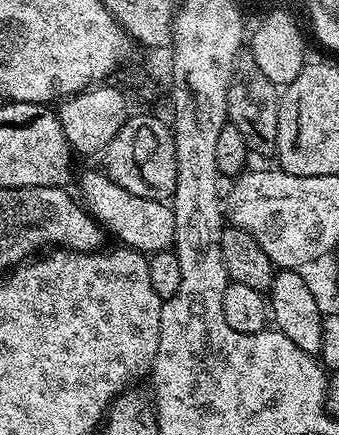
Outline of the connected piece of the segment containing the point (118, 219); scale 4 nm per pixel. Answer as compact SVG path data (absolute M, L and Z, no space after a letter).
M105 171L86 172L77 181L82 191L80 203L107 233L115 236L127 248L136 248L139 252L153 254L168 252L174 247L174 210L169 203L152 198L136 198L128 194L124 186L116 186Z

